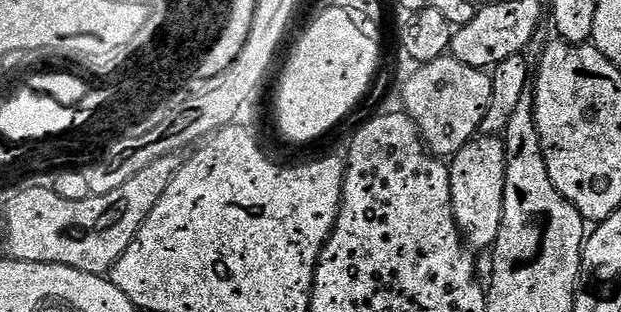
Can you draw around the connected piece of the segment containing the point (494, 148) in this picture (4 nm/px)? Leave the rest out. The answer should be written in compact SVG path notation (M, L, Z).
M477 136L449 158L452 211L467 246L489 250L500 235L504 219L506 142L502 137Z

